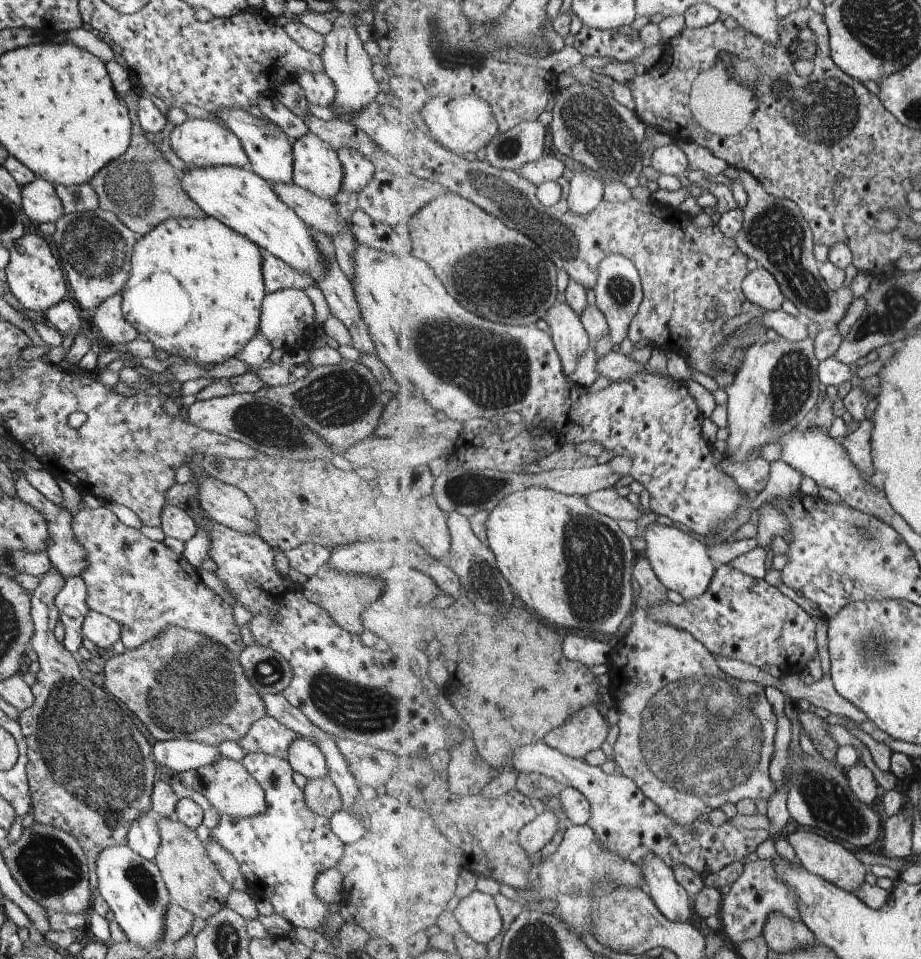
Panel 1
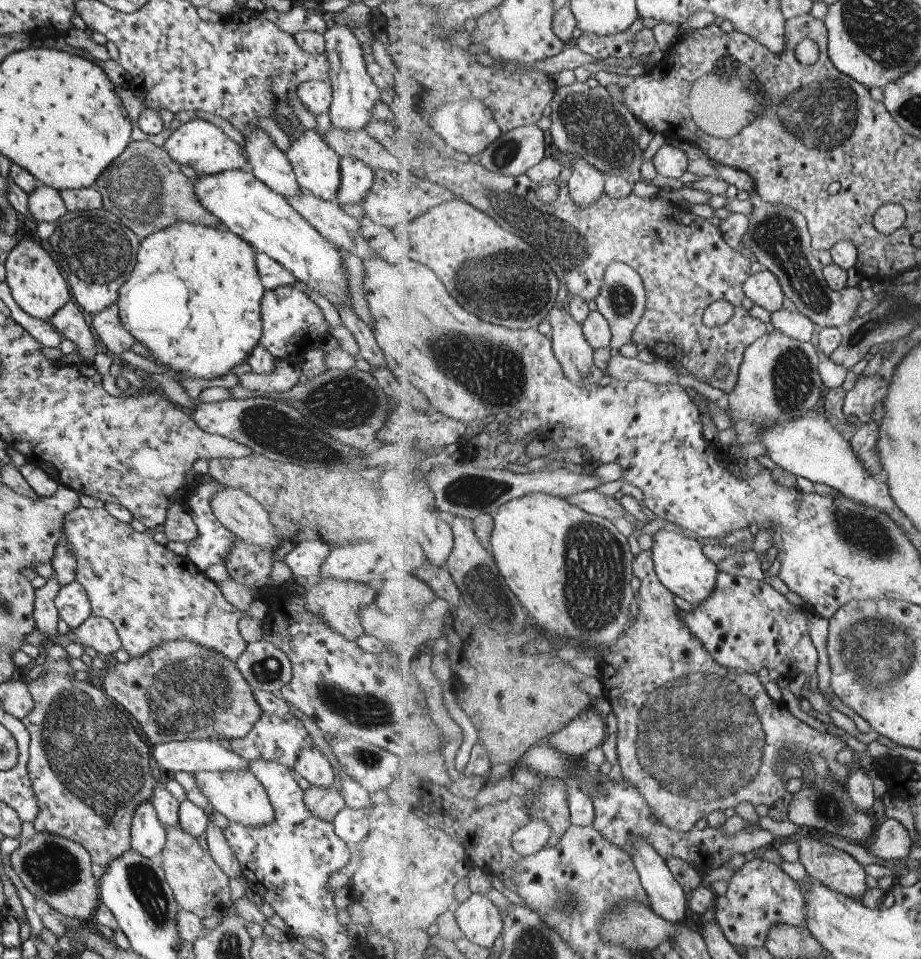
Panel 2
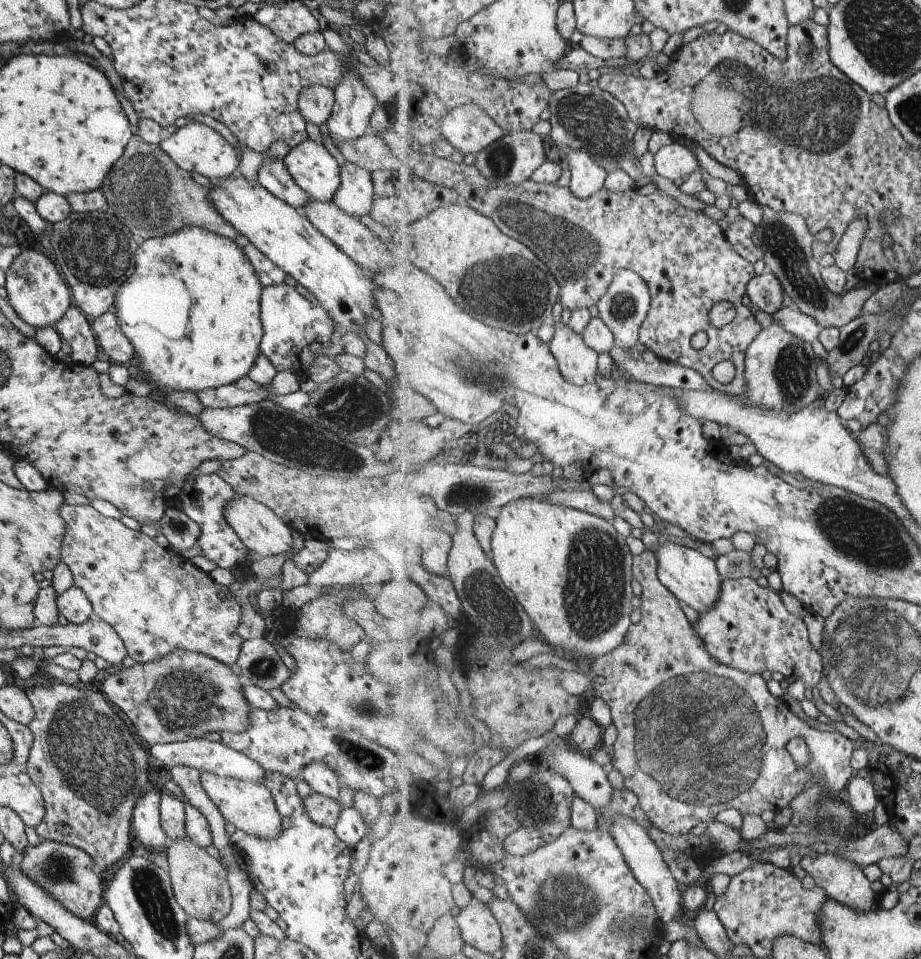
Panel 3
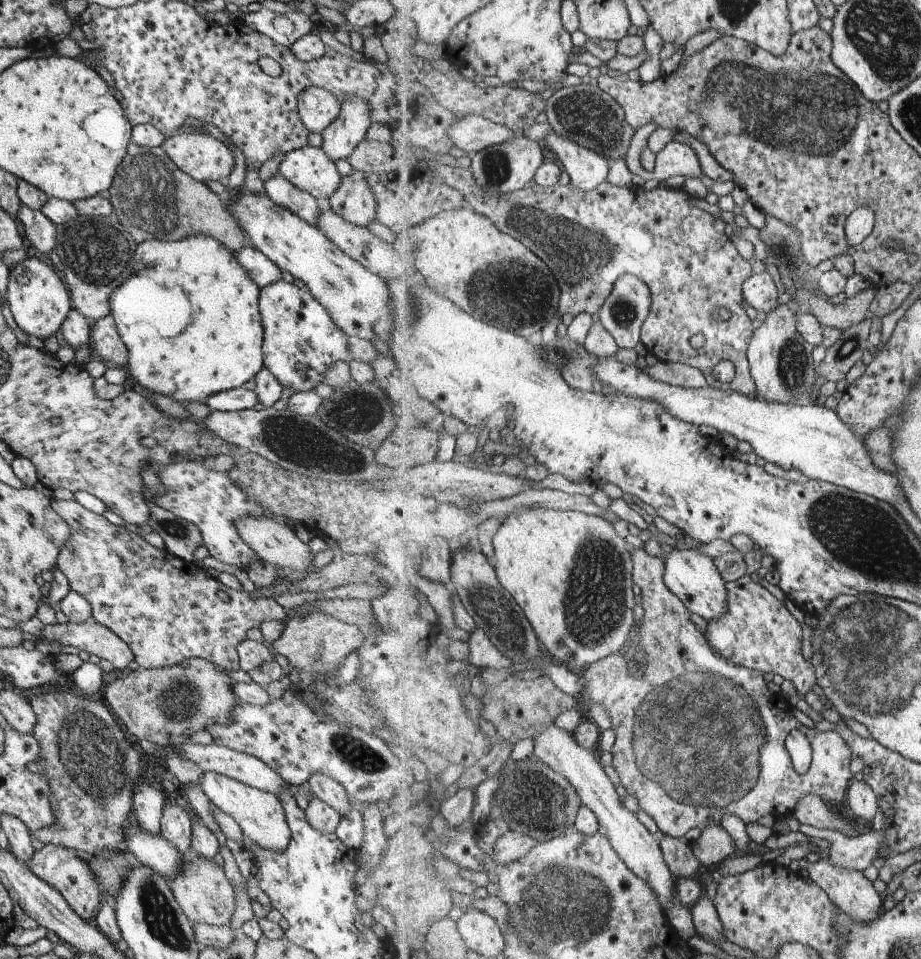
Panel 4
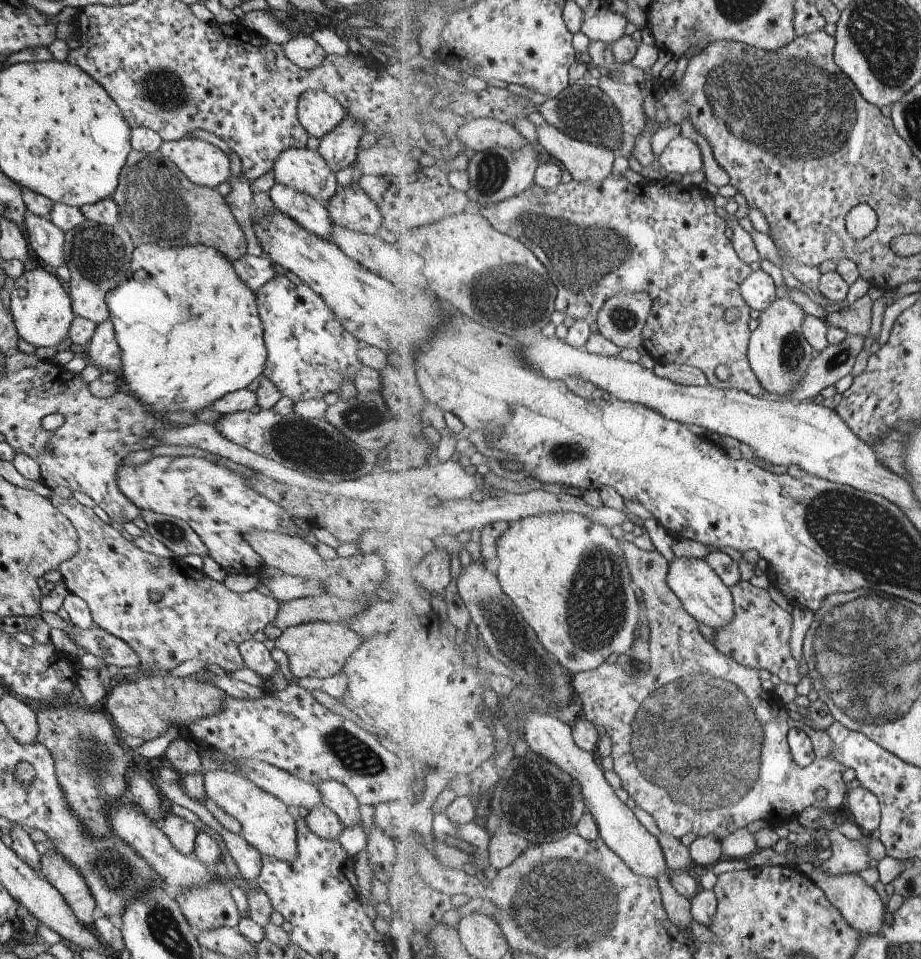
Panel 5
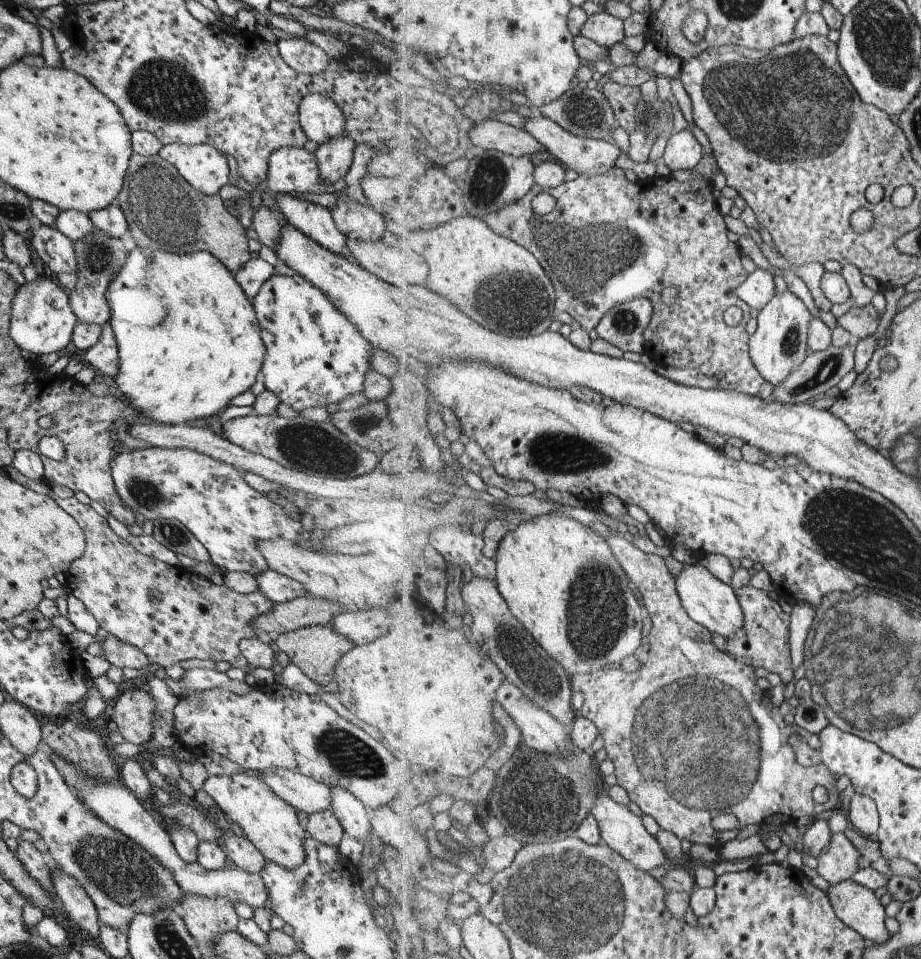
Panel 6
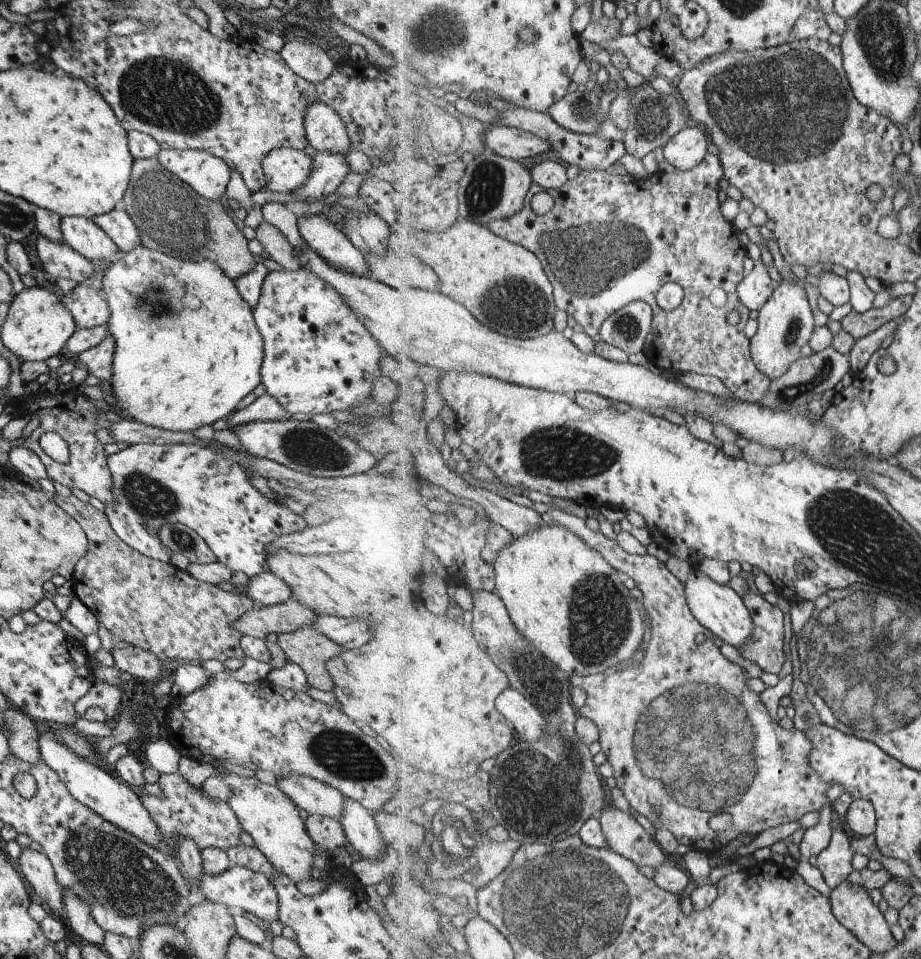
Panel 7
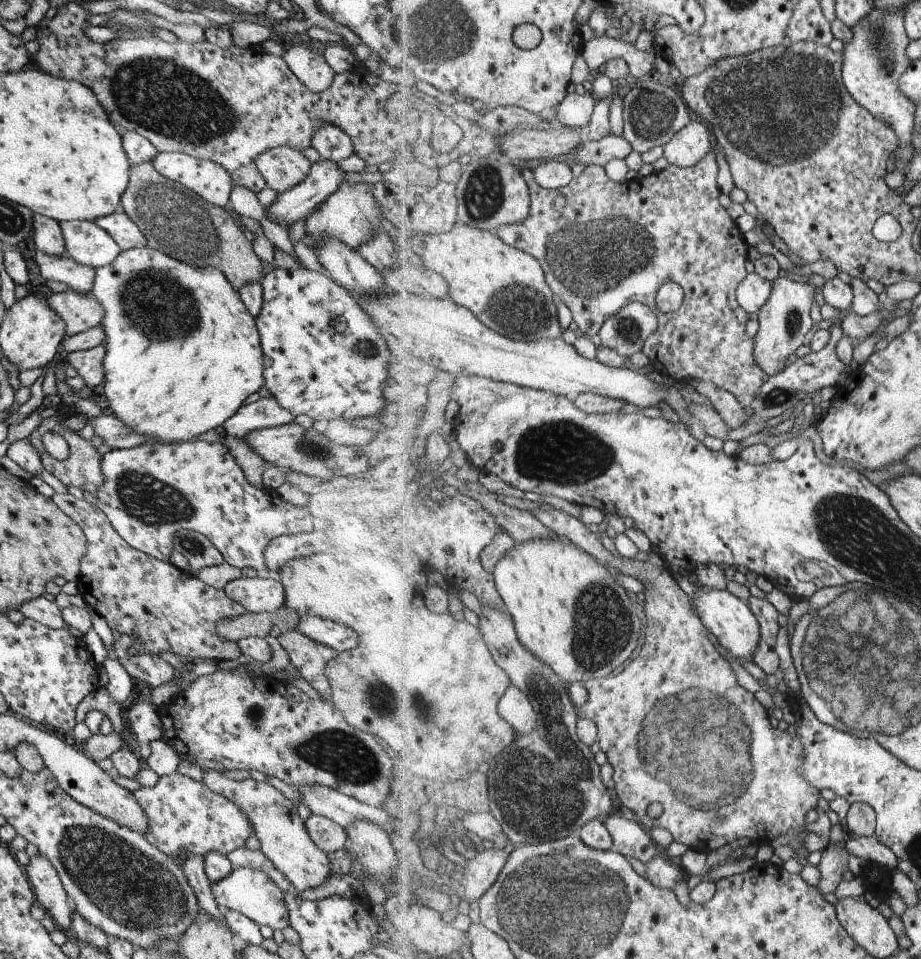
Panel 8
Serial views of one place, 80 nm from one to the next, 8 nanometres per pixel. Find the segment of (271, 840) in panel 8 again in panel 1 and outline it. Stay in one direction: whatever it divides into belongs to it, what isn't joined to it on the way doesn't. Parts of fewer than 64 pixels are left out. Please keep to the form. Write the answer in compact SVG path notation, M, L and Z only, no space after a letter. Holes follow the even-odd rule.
M223 756L211 764L175 774L175 776L176 780L183 785L190 786L195 792L199 792L201 796L204 796L213 810L221 815L250 817L266 809L263 791L255 782L255 779L243 768L240 761L233 761Z

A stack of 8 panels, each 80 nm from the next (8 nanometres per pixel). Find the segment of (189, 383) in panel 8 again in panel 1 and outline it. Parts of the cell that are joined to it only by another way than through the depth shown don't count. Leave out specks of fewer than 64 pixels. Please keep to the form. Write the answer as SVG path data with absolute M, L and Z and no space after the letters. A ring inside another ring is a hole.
M203 215L201 218L179 217L166 218L135 240L130 256L130 271L128 279L120 294L122 296L121 310L123 318L140 332L140 338L151 342L153 348L173 357L177 361L183 358L195 360L194 364L221 363L229 357L234 357L245 343L259 331L259 313L262 298L265 296L264 282L261 272L262 253L260 248L245 238L242 234L231 230L226 224L216 218Z

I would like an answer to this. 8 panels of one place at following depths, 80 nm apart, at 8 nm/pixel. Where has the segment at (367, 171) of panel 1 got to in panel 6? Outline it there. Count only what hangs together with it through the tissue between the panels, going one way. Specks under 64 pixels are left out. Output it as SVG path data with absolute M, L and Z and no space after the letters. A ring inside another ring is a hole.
M347 198L337 201L329 212L337 230L346 238L374 241L385 232L383 217L369 203L360 204Z

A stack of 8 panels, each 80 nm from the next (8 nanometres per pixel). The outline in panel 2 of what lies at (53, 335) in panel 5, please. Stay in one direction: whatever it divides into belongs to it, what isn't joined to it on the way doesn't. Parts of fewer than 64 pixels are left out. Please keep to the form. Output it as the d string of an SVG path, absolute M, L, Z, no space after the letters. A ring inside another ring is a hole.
M31 238L17 241L7 253L3 265L5 269L4 281L10 288L10 295L19 308L29 316L48 322L52 314L69 301L67 284L60 273L59 266L49 251L39 245L39 242Z

